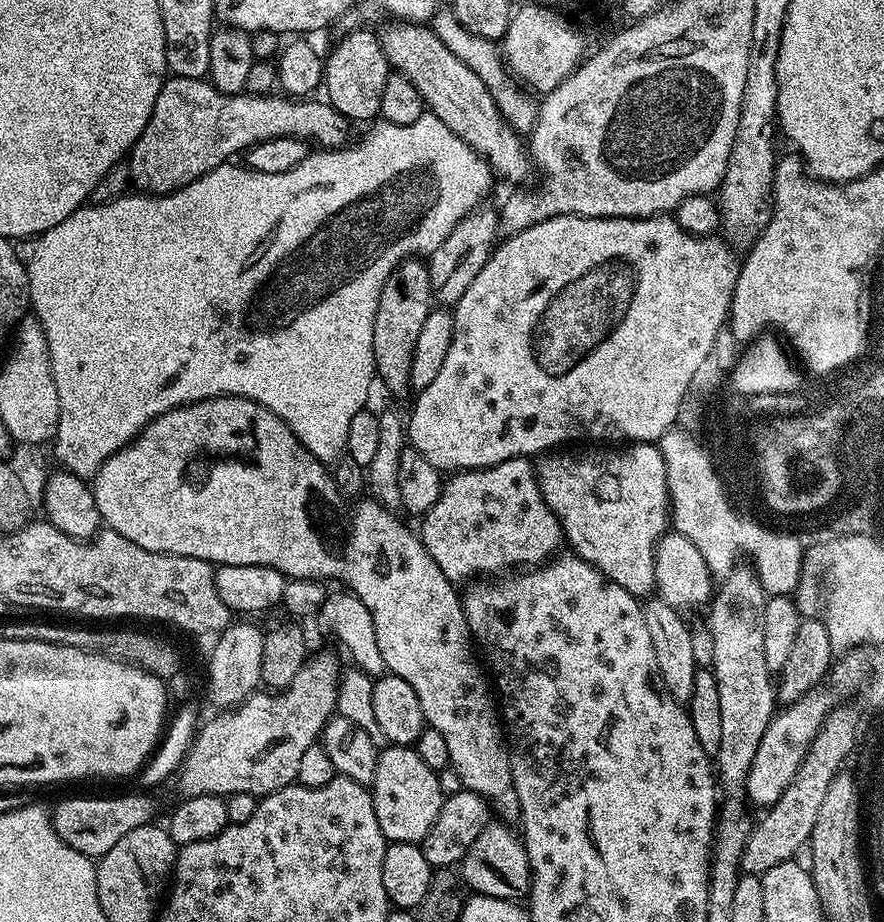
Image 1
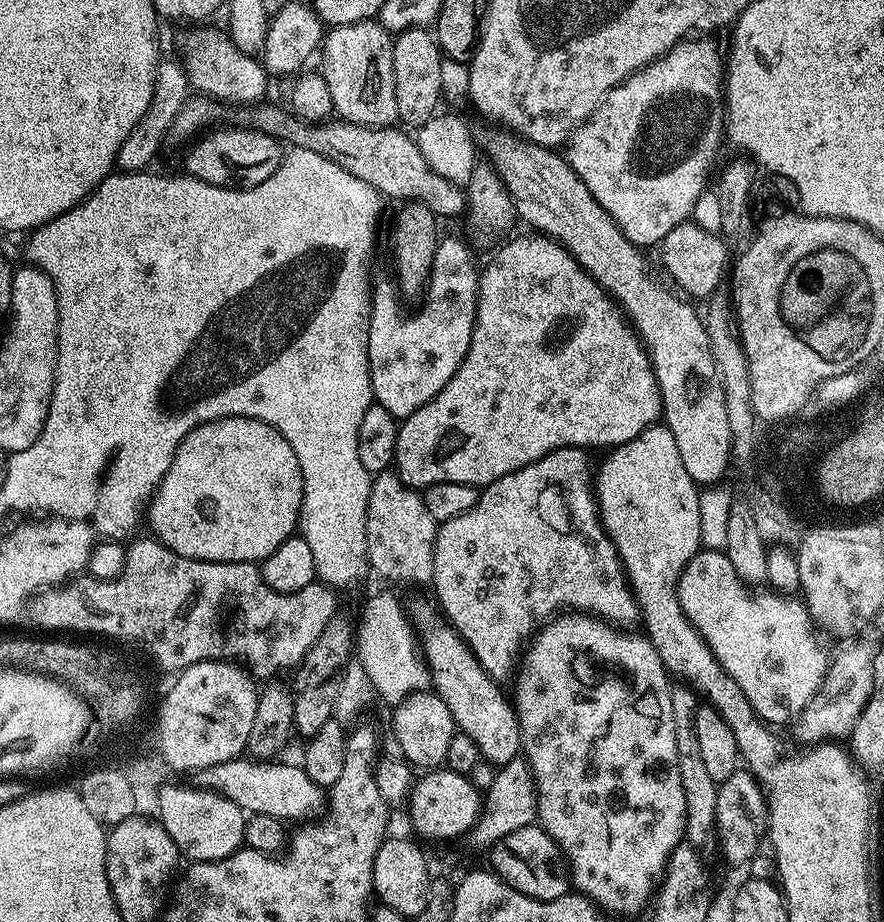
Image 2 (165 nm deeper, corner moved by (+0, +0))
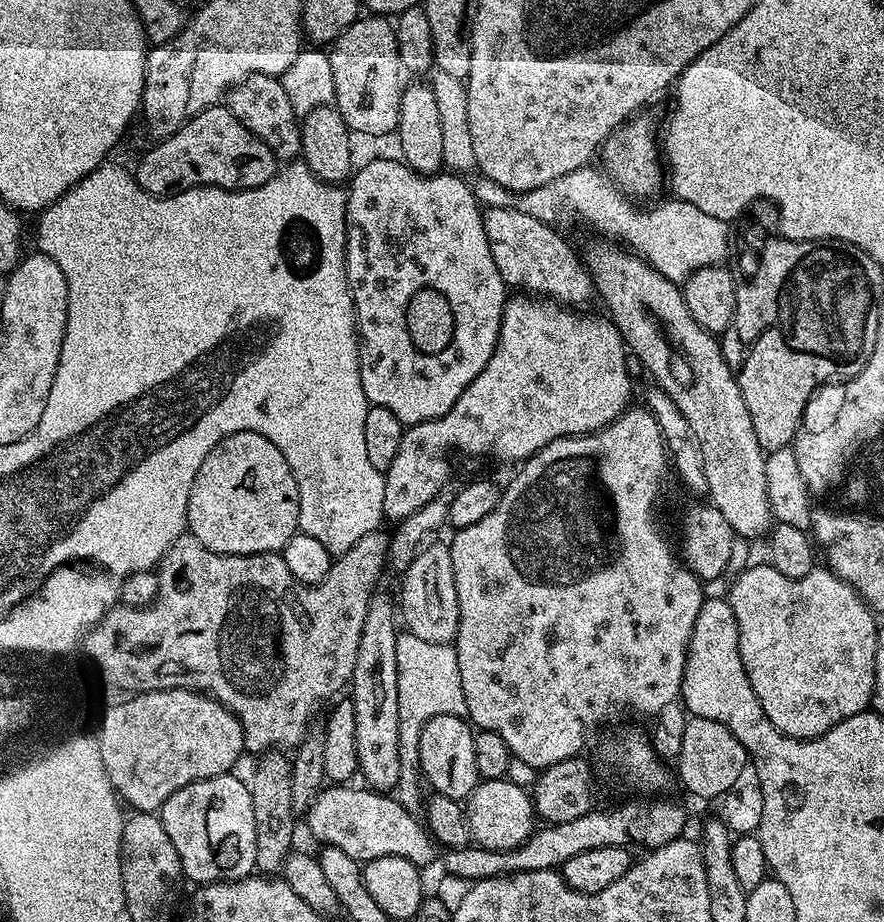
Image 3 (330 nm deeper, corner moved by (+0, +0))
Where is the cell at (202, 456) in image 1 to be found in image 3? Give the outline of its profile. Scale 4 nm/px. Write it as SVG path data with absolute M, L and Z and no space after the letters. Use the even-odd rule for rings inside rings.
M253 432L230 434L225 440L218 442L218 446L214 446L214 450L210 450L210 454L206 454L206 462L202 462L202 466L194 478L194 486L190 486L190 502L188 503L187 531L191 532L194 538L198 538L198 542L202 542L202 546L214 550L217 554L226 554L227 556L280 552L286 546L286 542L290 542L290 538L296 535L299 526L300 499L298 498L298 482L290 470L290 462L286 462L286 458L282 458L282 450L278 450L278 446L274 446L274 442L270 442L270 438L262 438L262 434L254 434Z

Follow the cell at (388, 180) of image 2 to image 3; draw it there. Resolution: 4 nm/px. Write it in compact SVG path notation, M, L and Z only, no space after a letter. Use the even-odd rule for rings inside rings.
M514 206L485 207L483 214L490 254L494 254L494 266L498 266L507 287L534 296L547 296L561 305L574 308L584 306L580 304L593 299L595 285L587 265L566 242L559 229Z

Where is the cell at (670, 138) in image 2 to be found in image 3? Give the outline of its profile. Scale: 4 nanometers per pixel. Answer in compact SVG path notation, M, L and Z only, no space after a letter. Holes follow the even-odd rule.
M637 114L621 124L602 145L602 156L604 152L603 171L625 196L636 202L648 202L644 200L658 195L660 187L665 187L666 184L666 168L662 163L658 128L656 132L651 118L644 115Z

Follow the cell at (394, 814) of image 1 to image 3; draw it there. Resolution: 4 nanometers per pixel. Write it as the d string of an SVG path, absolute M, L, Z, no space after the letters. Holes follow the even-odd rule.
M507 778L481 780L466 801L468 825L472 828L472 839L479 847L488 851L514 850L532 836L538 824L536 810L532 806L529 789L516 786Z

